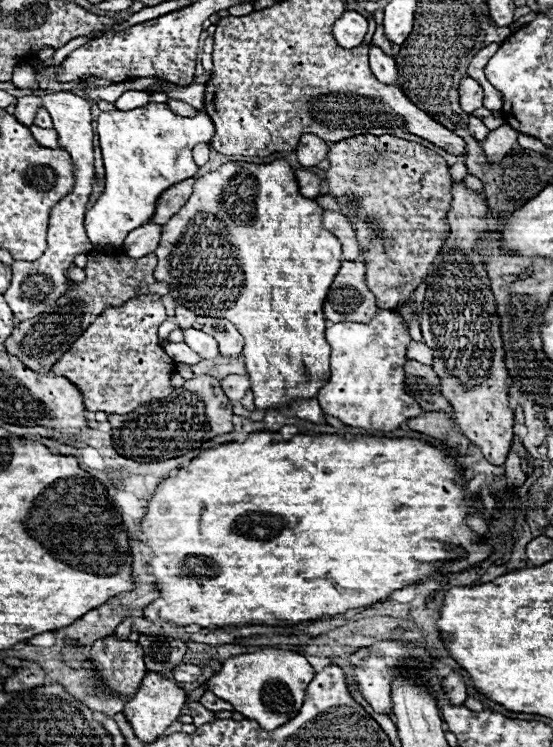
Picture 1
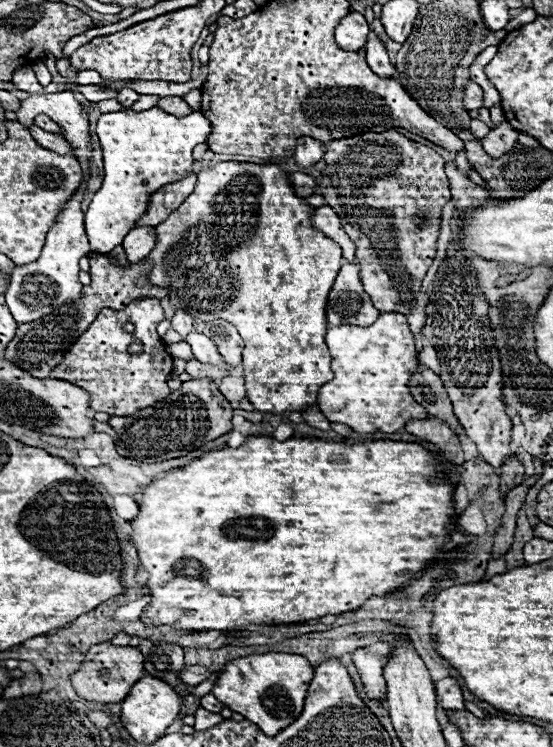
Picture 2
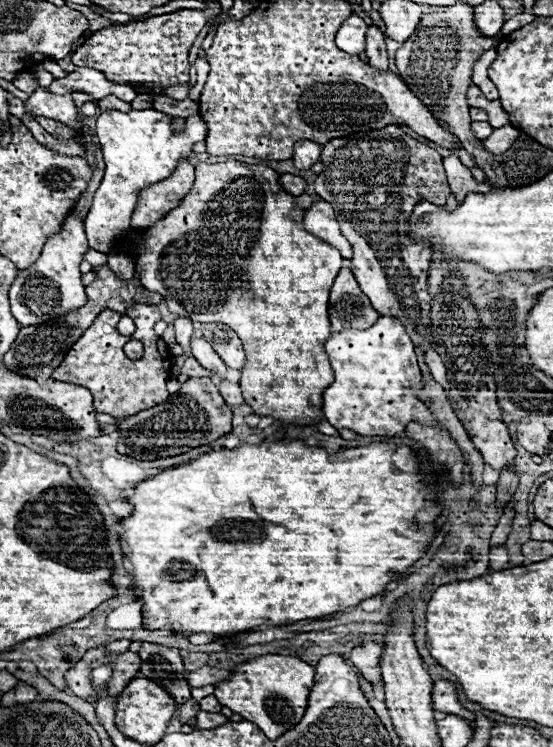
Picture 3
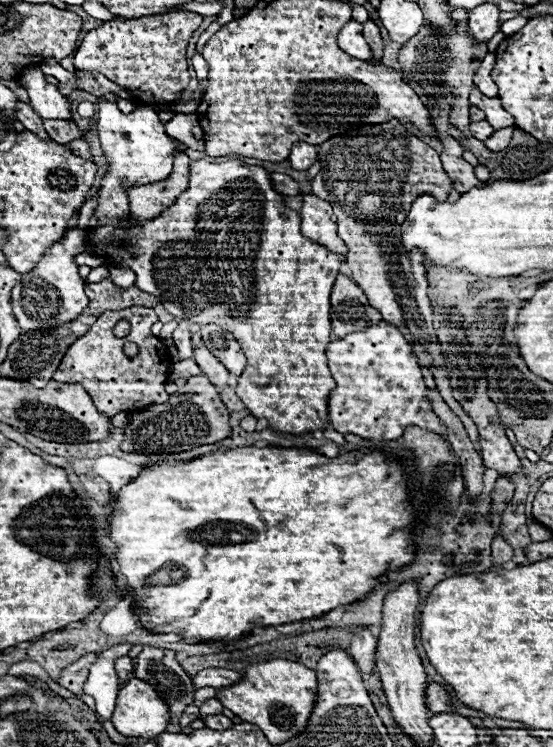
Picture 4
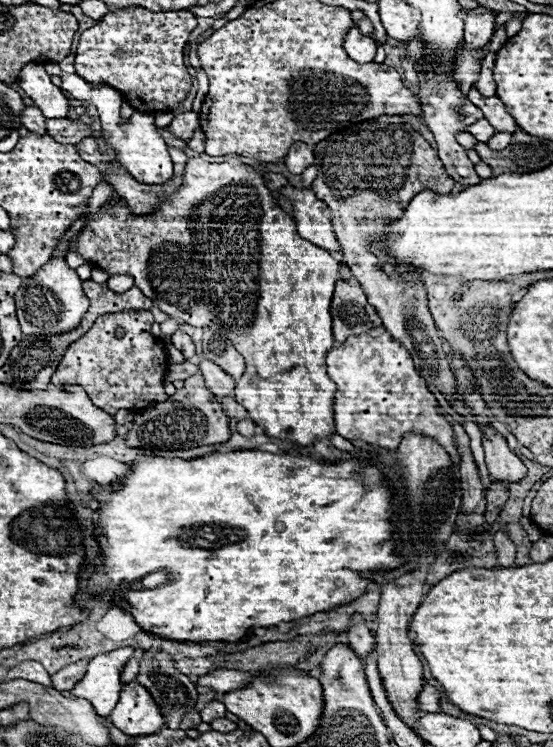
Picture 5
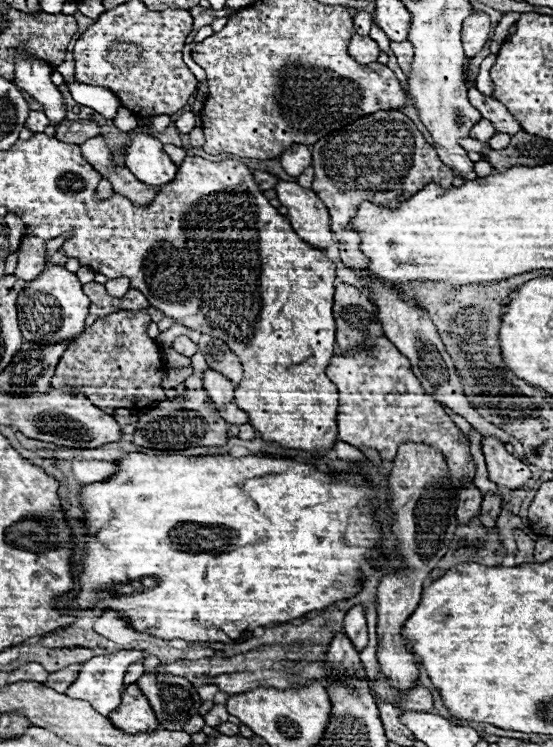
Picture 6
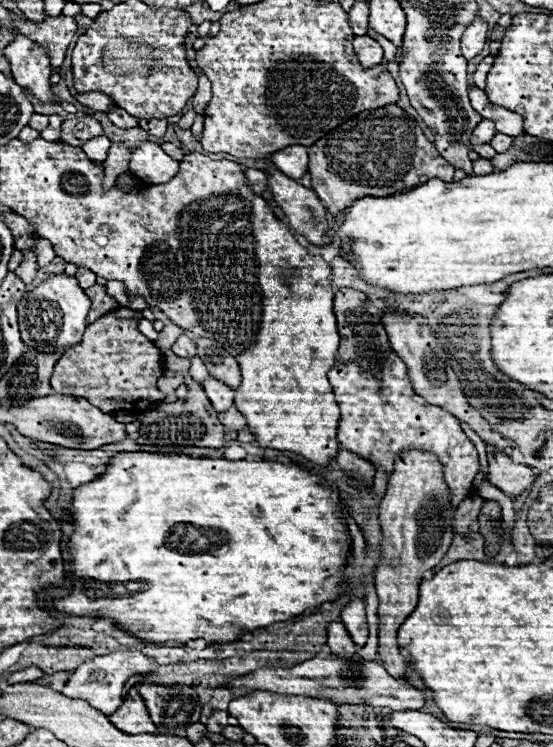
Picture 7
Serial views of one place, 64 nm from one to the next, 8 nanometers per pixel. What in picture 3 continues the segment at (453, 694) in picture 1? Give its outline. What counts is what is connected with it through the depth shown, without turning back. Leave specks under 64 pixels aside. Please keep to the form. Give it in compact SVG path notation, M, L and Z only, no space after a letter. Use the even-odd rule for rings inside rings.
M438 680L438 682L434 682L434 688L432 688L432 700L434 700L434 708L440 710L440 712L464 716L464 718L472 718L474 721L476 719L474 713L460 706L456 684L450 682L450 680Z

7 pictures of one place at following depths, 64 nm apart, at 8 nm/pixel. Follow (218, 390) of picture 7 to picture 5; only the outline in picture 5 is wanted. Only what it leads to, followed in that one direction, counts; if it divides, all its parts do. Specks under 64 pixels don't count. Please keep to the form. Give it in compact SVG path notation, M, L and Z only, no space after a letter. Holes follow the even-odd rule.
M204 354L200 358L198 366L200 366L200 372L206 378L206 386L214 392L214 396L218 400L222 400L226 394L234 392L234 378L228 376L218 364L214 364L212 360L208 360Z

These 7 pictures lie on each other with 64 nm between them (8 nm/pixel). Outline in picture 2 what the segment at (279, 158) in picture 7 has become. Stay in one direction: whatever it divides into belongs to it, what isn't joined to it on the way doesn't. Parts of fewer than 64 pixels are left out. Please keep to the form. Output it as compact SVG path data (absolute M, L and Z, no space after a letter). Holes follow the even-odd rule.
M302 136L298 138L298 144L296 144L296 164L298 166L314 166L316 162L320 162L324 158L324 152L326 152L326 144L310 138L310 136Z

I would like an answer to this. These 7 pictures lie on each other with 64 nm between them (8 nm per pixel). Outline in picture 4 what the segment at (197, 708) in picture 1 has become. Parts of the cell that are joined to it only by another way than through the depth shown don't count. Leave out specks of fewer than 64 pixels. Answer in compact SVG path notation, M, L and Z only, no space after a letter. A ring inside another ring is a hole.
M216 714L216 716L206 716L202 718L204 720L204 726L206 728L212 728L212 730L222 730L222 728L230 728L234 722L222 714Z

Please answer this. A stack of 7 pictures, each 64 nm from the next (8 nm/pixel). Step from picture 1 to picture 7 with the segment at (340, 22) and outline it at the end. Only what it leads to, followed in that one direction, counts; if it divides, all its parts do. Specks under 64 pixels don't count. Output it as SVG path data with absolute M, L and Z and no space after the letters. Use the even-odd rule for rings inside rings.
M354 36L354 52L364 68L372 68L382 60L382 48L370 36Z

